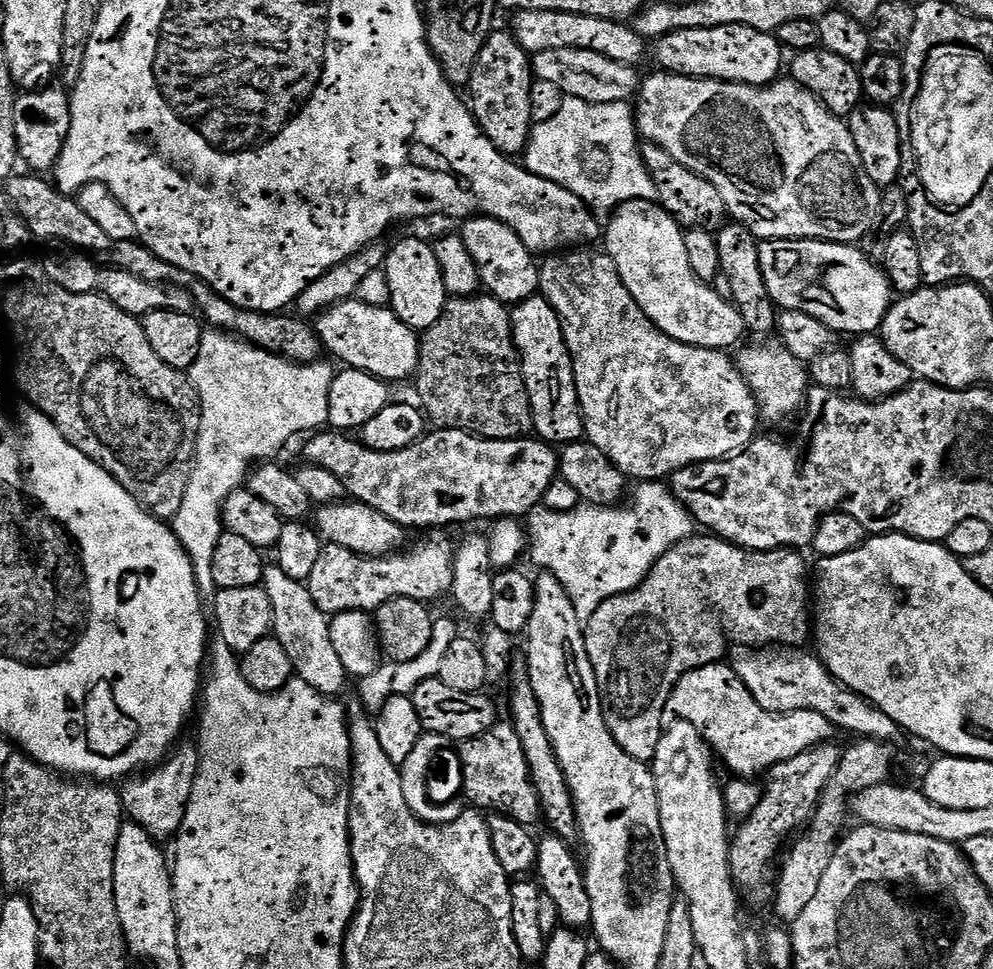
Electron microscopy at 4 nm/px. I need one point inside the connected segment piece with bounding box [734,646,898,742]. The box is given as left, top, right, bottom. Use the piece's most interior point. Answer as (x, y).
(782, 679)

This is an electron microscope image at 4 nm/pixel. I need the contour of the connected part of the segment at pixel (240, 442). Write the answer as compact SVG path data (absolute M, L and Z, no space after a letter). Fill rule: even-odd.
M204 332L200 353L190 369L192 387L200 397L196 458L184 501L174 517L174 531L196 567L201 593L211 593L214 588L212 559L214 546L225 531L222 517L228 495L245 483L253 465L278 457L299 432L312 434L328 424L334 373L324 363L298 364L263 352L235 335Z

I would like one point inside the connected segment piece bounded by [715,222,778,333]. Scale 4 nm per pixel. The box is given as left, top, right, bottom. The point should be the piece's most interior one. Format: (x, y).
(738, 249)

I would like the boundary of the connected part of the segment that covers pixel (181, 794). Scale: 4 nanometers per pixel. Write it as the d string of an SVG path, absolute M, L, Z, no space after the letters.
M195 747L179 748L143 774L125 779L119 789L120 800L131 823L140 824L154 838L161 838L160 836L172 838L180 831L192 797L192 783L200 769L199 751Z

